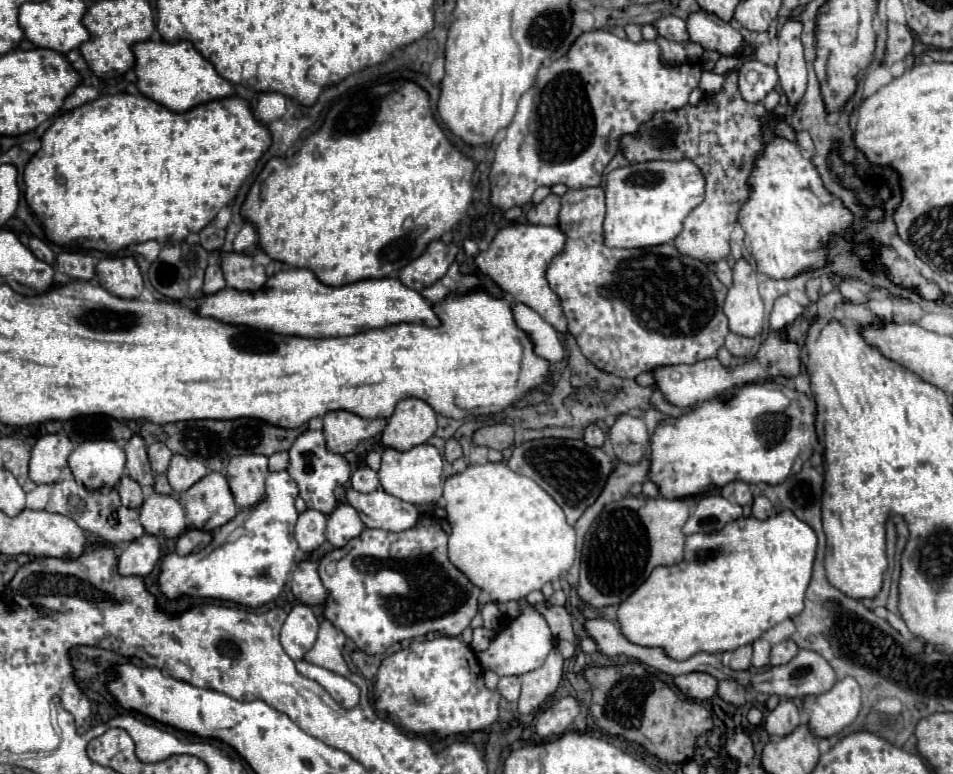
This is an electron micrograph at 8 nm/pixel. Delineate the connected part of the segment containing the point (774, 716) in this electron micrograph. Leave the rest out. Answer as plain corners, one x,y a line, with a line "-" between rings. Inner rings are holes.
782,699
774,711
766,715
766,731
770,737
784,737
800,725
800,711
792,699

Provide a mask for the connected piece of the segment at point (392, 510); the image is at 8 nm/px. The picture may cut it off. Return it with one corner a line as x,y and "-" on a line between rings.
346,487
346,501
356,507
366,527
404,531
420,519
420,513
412,503
388,495
382,487
374,493
360,493
352,487

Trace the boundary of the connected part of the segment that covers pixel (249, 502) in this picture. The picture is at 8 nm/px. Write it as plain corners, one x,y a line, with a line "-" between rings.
238,455
232,457
226,467
228,485
232,489
234,501
240,507
256,505
264,495
264,479
268,475
266,455

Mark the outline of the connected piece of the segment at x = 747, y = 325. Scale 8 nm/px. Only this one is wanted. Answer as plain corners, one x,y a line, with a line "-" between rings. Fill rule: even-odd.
742,257
736,261
734,269
734,283
728,289
724,313
730,321
730,331
754,337
762,331
764,321
764,303
758,293
758,277
754,267

